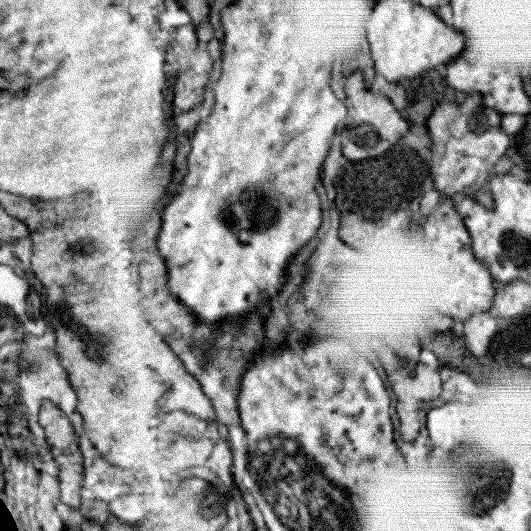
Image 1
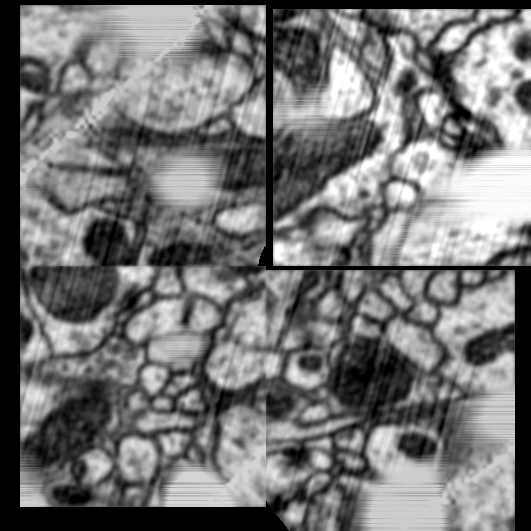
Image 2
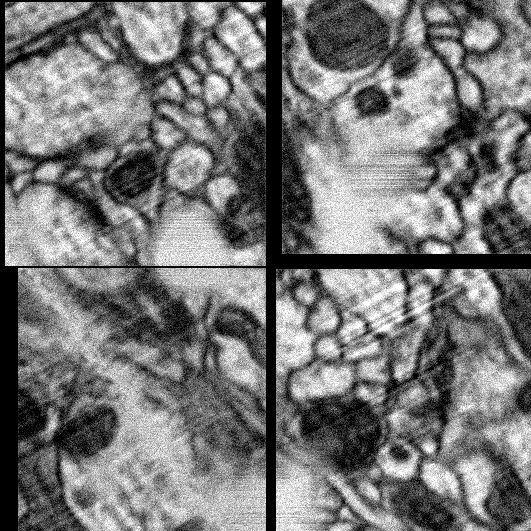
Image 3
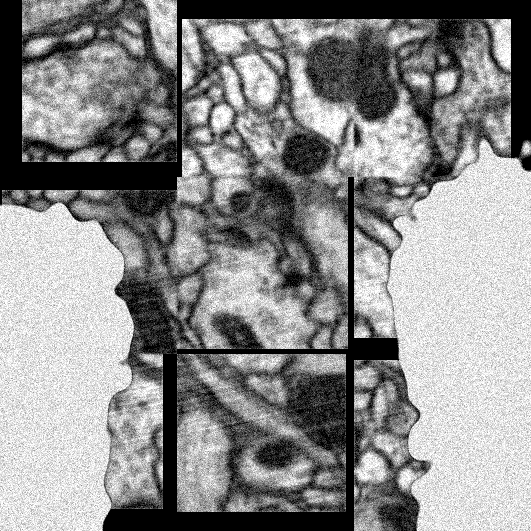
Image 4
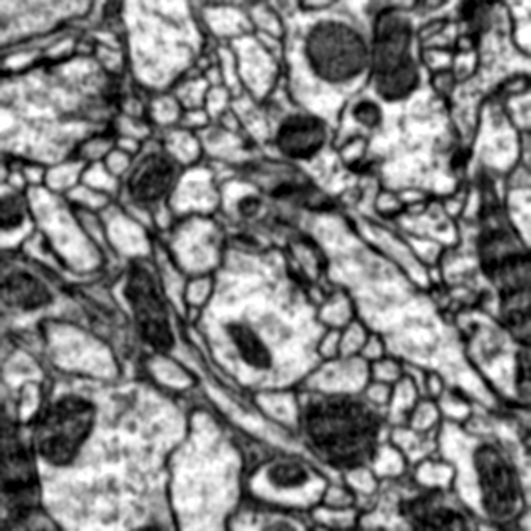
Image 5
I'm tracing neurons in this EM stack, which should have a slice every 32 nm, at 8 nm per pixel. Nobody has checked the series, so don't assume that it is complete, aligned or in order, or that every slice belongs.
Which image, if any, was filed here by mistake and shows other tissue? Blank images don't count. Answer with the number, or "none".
1

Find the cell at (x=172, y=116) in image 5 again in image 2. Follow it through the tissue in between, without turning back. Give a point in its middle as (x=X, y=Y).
(x=192, y=400)

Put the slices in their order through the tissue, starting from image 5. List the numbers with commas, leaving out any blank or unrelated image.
5, 4, 3, 2

